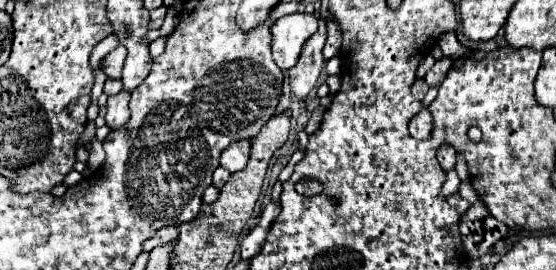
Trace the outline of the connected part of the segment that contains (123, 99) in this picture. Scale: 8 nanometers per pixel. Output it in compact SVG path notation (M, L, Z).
M121 90L115 96L109 96L105 120L107 120L107 126L111 130L123 128L123 124L127 124L129 116L131 116L131 112L129 112L129 98L131 98L131 92L125 92L125 90Z

